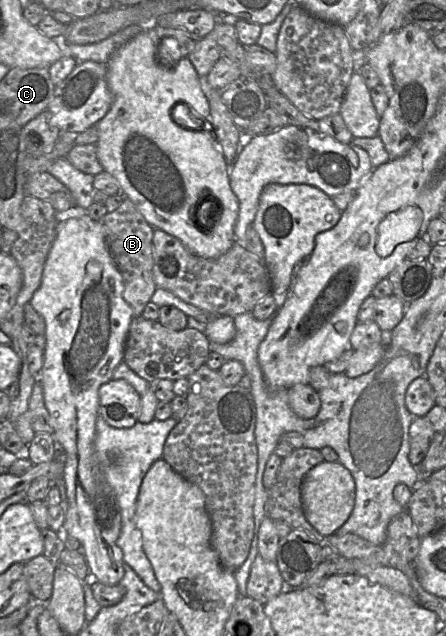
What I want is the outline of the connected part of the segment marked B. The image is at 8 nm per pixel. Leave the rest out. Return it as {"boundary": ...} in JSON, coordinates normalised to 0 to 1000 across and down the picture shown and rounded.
{"boundary":[[[285,310],[258,332],[240,333],[220,349],[231,362],[240,388],[274,432],[276,467],[298,487],[298,500],[316,498],[327,478],[352,453],[341,428],[345,358]]]}

